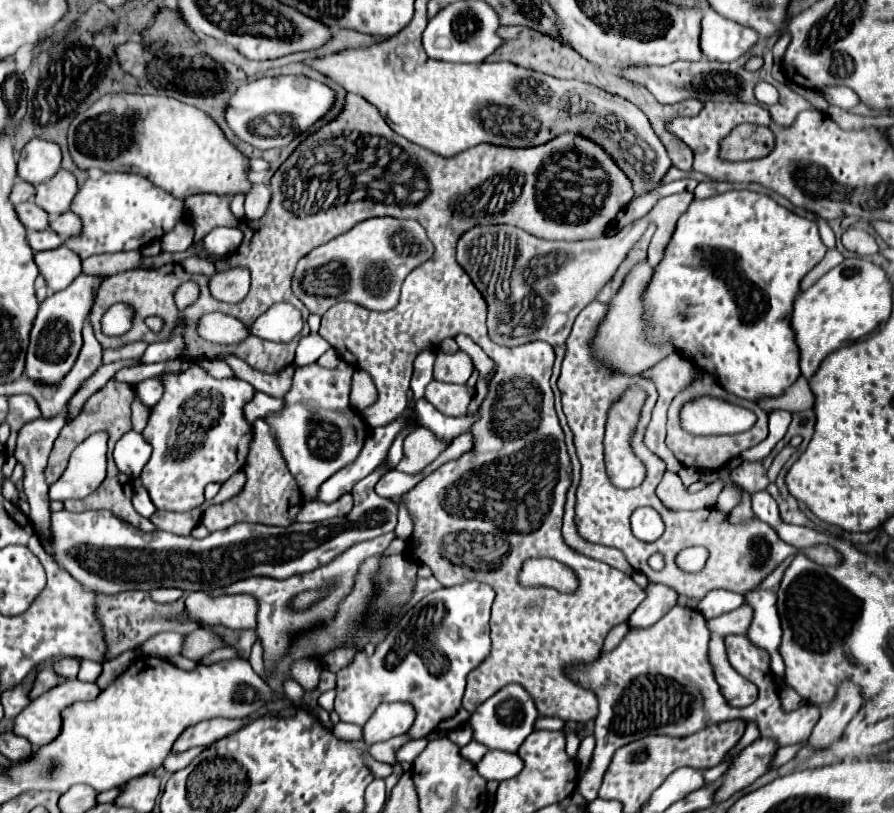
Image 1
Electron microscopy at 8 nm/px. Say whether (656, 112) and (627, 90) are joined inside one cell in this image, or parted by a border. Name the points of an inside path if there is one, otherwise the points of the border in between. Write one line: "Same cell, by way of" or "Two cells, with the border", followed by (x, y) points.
Same cell, by way of (642, 101)

